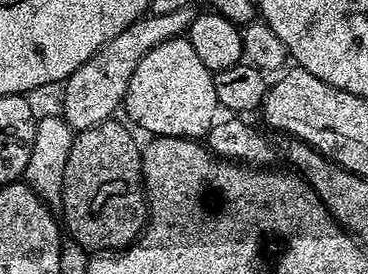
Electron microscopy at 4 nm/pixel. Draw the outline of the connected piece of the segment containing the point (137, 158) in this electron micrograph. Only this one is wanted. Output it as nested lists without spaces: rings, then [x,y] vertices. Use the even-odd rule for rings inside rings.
[[[111,118],[105,123],[88,127],[85,131],[75,132],[70,145],[70,157],[66,157],[62,223],[67,234],[68,231],[72,234],[69,235],[71,242],[77,243],[89,253],[119,253],[124,248],[131,247],[140,238],[150,219],[150,208],[144,189],[141,144],[136,144],[135,137],[127,131],[129,128],[123,122],[116,122],[115,118]]]

